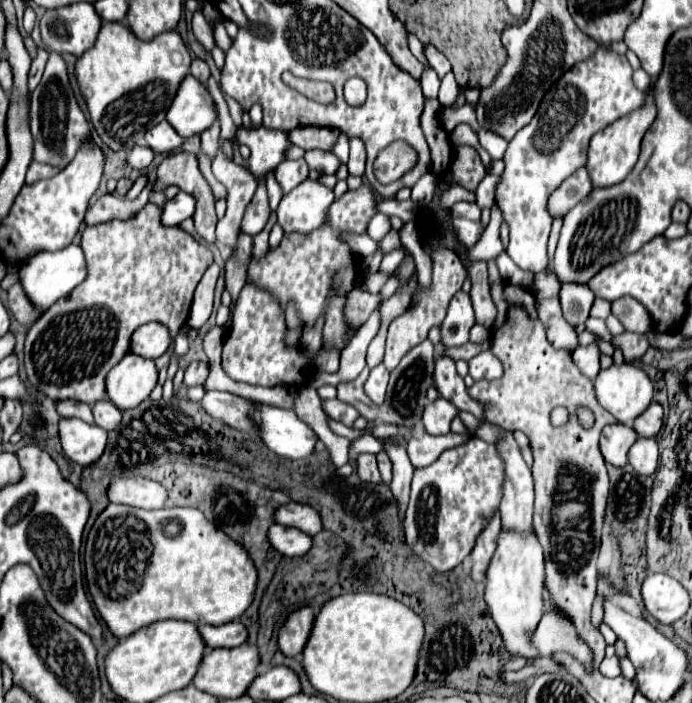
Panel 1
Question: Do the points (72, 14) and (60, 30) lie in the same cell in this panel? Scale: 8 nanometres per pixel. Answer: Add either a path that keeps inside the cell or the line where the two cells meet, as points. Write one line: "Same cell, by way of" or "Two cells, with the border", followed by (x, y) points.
Same cell, by way of (64, 22)

